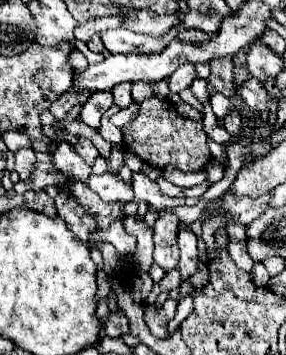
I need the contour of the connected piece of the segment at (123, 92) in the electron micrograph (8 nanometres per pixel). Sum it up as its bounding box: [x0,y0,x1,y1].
[111,83,133,109]

